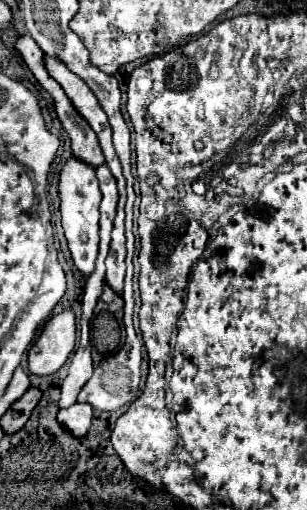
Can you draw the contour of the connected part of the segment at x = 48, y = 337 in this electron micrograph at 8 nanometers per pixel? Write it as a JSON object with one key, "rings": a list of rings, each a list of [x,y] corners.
{"rings":[[[72,309],[52,317],[42,335],[28,351],[28,371],[34,375],[54,375],[70,357],[76,345],[76,325]]]}

